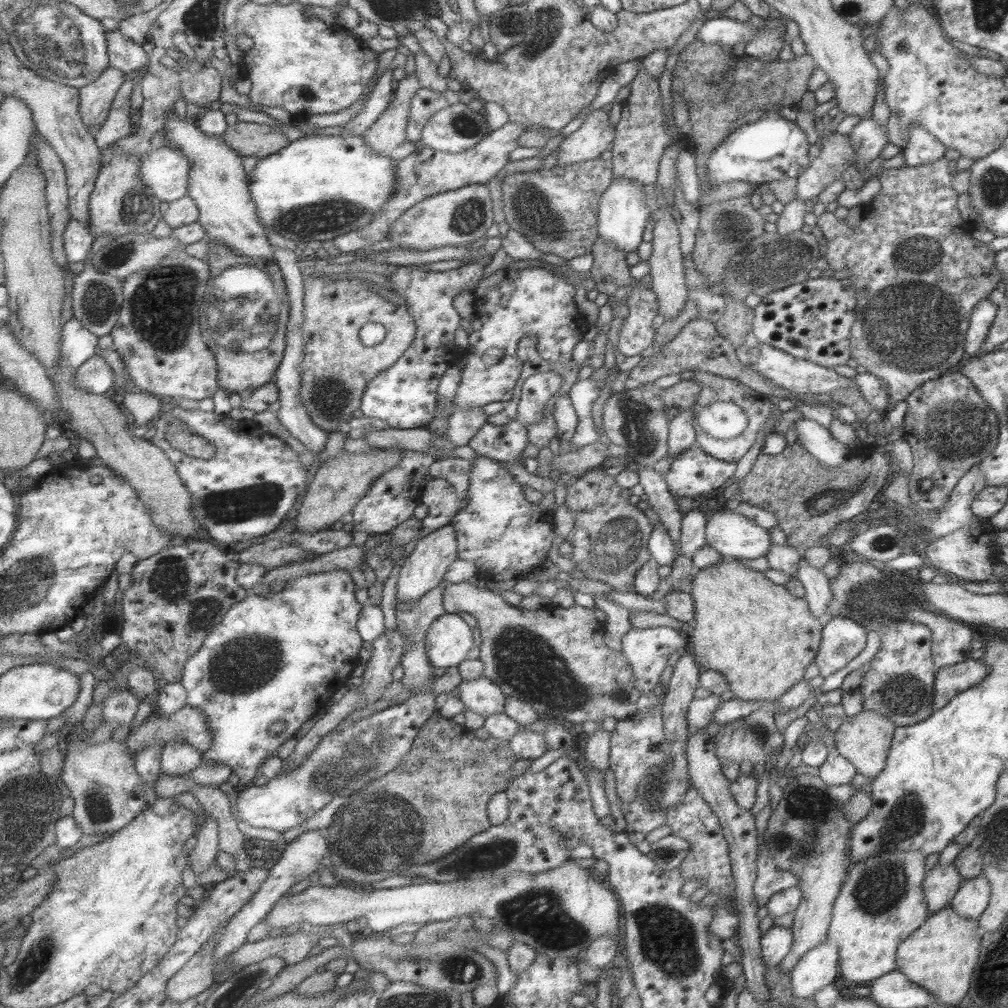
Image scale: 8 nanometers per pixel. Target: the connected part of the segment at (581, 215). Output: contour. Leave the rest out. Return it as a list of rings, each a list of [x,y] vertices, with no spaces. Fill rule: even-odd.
[[[595,158],[590,162],[580,162],[576,164],[556,164],[551,169],[540,169],[538,171],[530,172],[512,172],[503,179],[503,200],[505,203],[505,215],[506,222],[511,226],[511,229],[522,232],[523,236],[530,238],[530,241],[543,253],[555,254],[563,257],[567,261],[573,261],[580,256],[589,254],[595,247],[595,243],[599,237],[599,202],[602,200],[602,196],[606,193],[608,186],[615,178],[614,163],[610,159]]]

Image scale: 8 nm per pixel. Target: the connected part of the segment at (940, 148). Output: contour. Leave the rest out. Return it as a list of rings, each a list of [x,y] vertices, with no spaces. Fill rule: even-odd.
[[[910,122],[908,133],[910,133],[910,138],[907,139],[908,143],[902,150],[902,154],[904,154],[903,166],[924,165],[944,157],[946,146],[938,138],[934,138],[932,134],[926,132],[920,126],[920,122]]]

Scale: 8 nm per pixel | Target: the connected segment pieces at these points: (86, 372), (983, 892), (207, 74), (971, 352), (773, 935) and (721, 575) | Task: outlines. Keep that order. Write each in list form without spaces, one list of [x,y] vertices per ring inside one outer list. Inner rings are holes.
[[[96,354],[80,367],[77,382],[82,390],[88,390],[92,394],[108,394],[116,384],[114,366],[104,356]]]
[[[981,873],[976,878],[964,880],[960,890],[952,898],[952,908],[956,914],[966,918],[979,919],[988,907],[991,897],[991,886]]]
[[[206,66],[204,71],[184,77],[184,81],[182,81],[184,97],[187,101],[195,103],[205,110],[220,100],[222,84],[224,84],[222,72],[218,68]]]
[[[989,298],[974,306],[965,339],[965,350],[968,356],[976,357],[980,354],[980,349],[987,342],[998,309],[999,307]]]
[[[772,926],[765,934],[761,934],[761,954],[763,962],[767,966],[778,966],[790,953],[793,943],[793,932],[790,928]]]
[[[724,558],[714,566],[695,572],[692,580],[695,628],[688,636],[690,651],[703,670],[714,670],[725,676],[733,699],[765,701],[769,705],[804,679],[808,665],[818,654],[825,622],[814,617],[806,598],[798,598],[785,585],[775,584],[764,572],[750,568],[748,562],[739,559]]]

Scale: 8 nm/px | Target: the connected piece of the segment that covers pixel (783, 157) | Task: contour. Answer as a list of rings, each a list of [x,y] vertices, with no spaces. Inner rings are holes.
[[[769,111],[760,117],[740,125],[719,144],[708,159],[708,181],[715,186],[732,181],[764,184],[766,182],[797,179],[811,161],[808,148],[813,140],[796,121]]]

